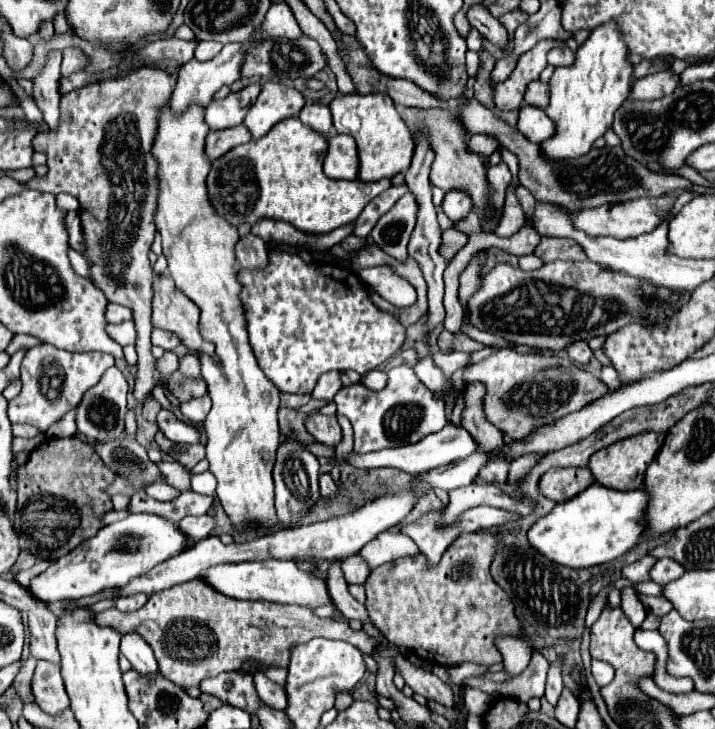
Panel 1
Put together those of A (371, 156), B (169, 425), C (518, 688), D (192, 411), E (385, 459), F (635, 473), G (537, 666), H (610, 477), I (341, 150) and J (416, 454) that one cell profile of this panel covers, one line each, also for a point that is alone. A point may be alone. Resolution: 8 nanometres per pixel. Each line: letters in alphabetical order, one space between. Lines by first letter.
A
B
C G
D
E J
F H
I

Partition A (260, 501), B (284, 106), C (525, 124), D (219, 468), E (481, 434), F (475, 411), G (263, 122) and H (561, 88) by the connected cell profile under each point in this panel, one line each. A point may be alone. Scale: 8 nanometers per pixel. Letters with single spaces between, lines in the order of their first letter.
A D
B G
C
E F
H

